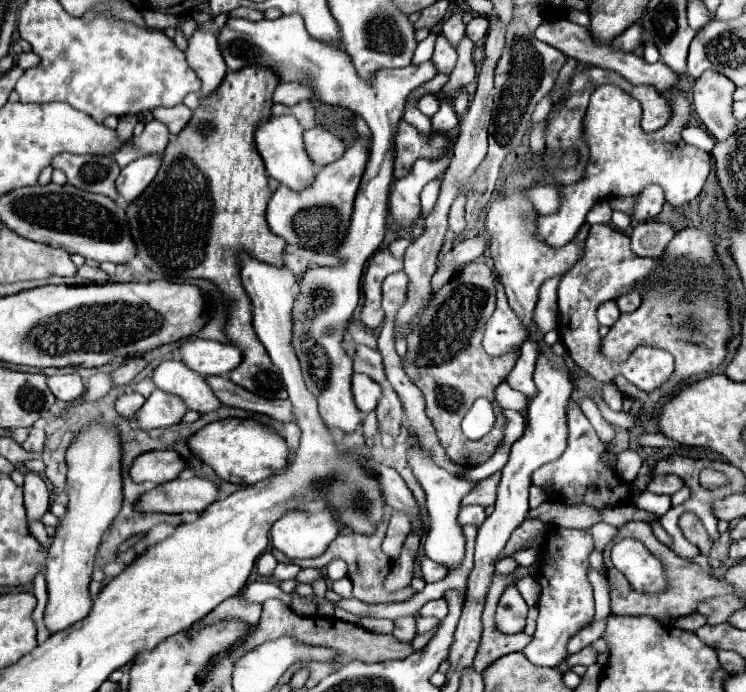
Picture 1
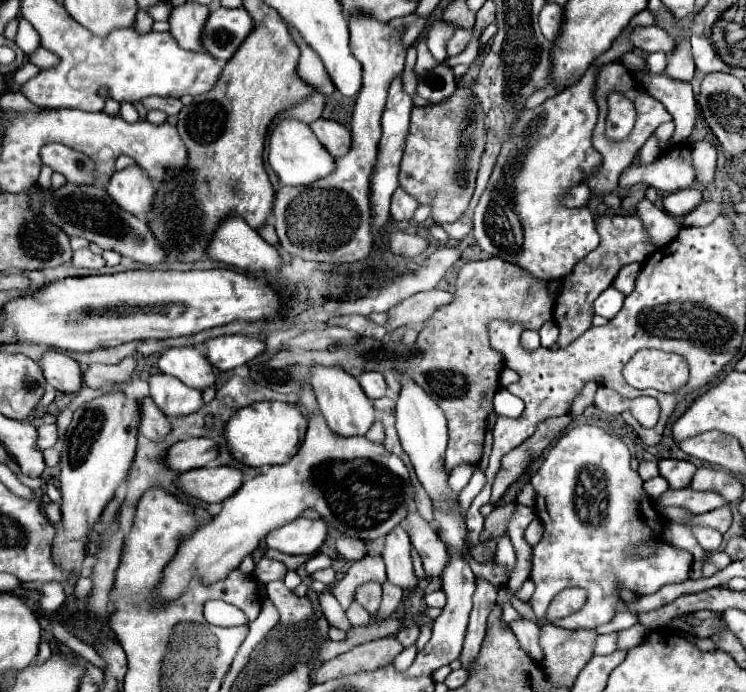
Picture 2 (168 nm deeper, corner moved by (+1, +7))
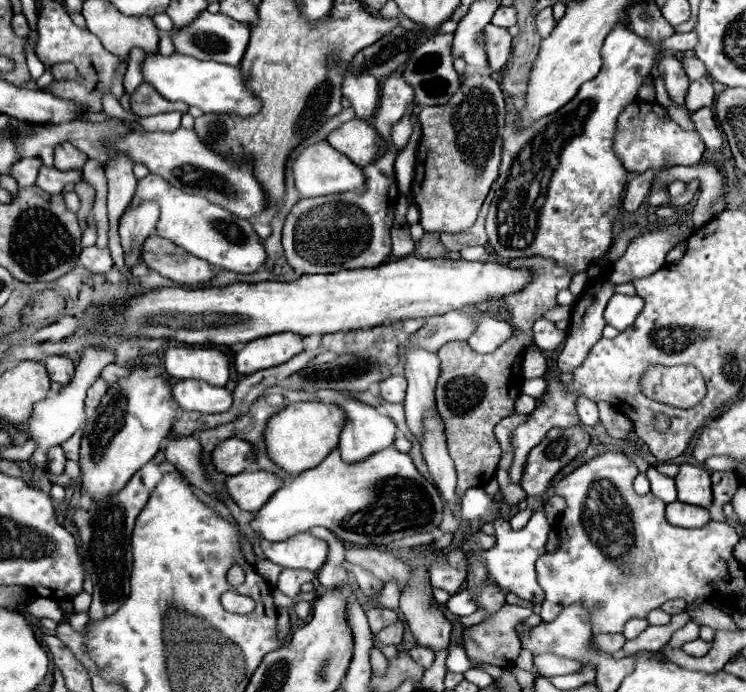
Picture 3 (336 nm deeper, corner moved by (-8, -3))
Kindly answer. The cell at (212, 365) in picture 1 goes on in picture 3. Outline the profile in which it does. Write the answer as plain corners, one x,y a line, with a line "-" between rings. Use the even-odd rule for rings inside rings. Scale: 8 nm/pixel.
278,333
246,343
246,347
234,355
234,367
240,375
248,375
260,369
282,365
302,351
304,351
302,335

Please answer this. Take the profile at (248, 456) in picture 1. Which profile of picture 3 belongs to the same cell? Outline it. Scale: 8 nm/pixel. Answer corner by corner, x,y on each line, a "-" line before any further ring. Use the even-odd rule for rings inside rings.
292,403
268,421
264,433
268,455
276,465
286,469
288,473
302,473
306,469
312,469
322,463
332,449
338,447
338,437
344,427
344,419
344,409
336,403

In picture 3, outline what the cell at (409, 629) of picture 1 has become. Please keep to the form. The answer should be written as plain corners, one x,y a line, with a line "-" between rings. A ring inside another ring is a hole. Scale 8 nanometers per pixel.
412,647
412,649
410,649
410,657
412,657
416,663
420,663
424,669
428,669
428,667
434,663
434,653
428,651
426,647

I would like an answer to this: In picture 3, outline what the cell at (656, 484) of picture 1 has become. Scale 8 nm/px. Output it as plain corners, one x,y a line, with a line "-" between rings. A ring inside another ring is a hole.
680,465
680,473
676,475
678,499
688,505
710,507
712,505
712,481
710,473
704,467
696,465

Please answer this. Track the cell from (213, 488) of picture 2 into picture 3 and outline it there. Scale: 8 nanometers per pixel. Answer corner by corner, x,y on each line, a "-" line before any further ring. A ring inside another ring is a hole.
244,471
228,477
228,495
246,511
258,511
262,505
284,485
276,473
268,471

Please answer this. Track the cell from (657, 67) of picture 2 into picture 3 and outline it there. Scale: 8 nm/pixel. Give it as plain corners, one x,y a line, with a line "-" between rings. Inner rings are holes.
662,77
656,79
656,103
662,105
664,109
670,107
670,99
668,99
668,93
666,93
666,87
662,83

